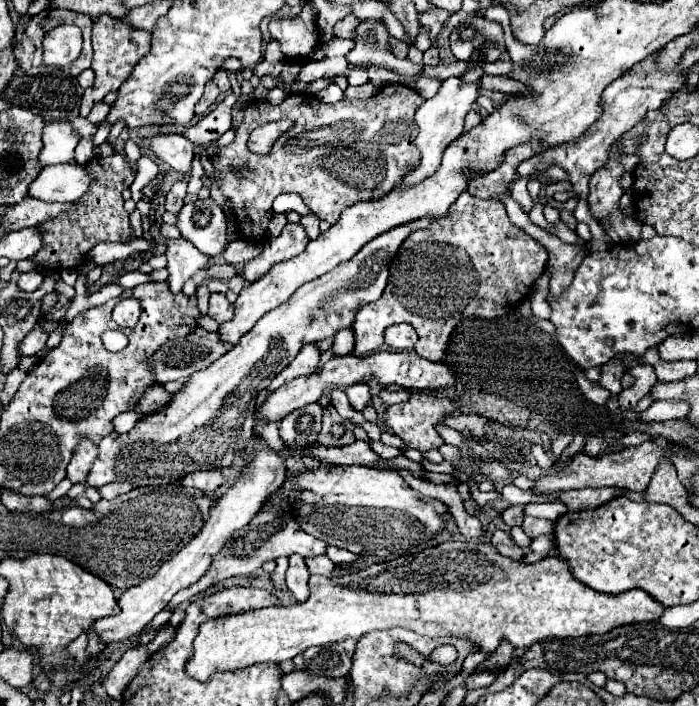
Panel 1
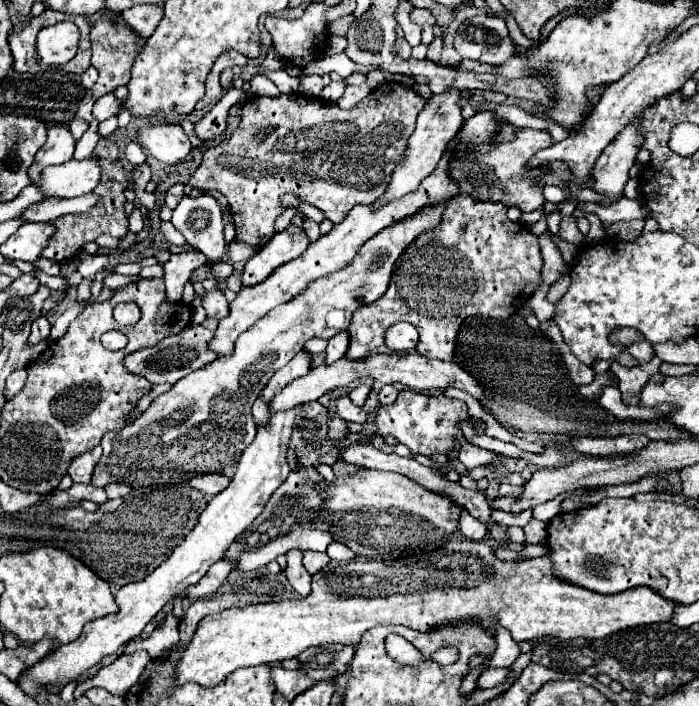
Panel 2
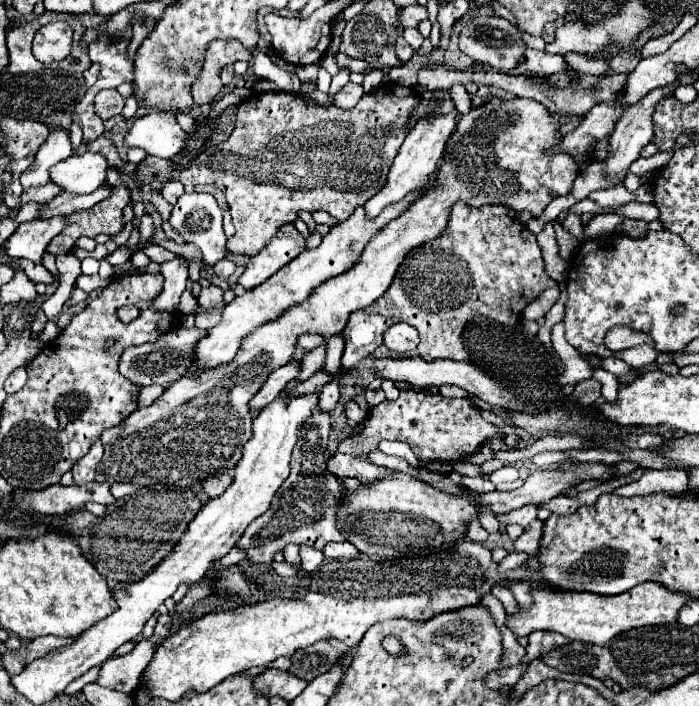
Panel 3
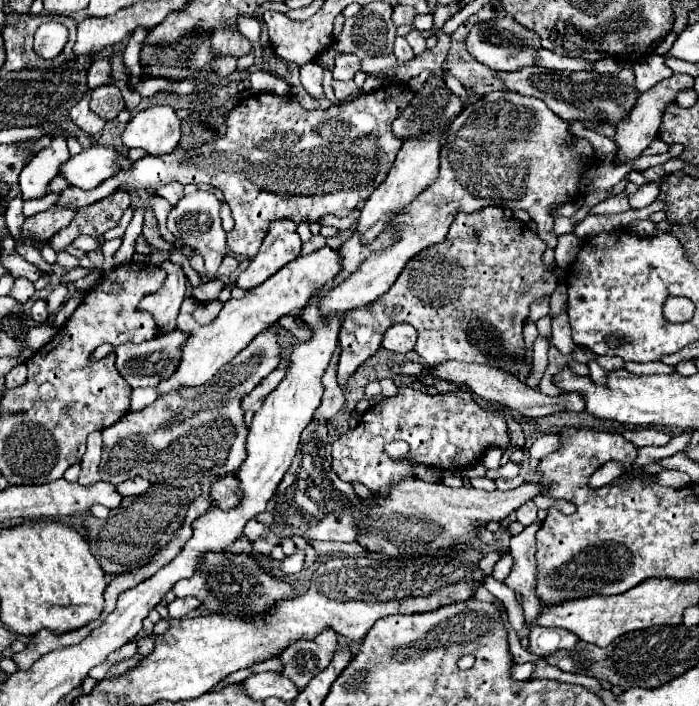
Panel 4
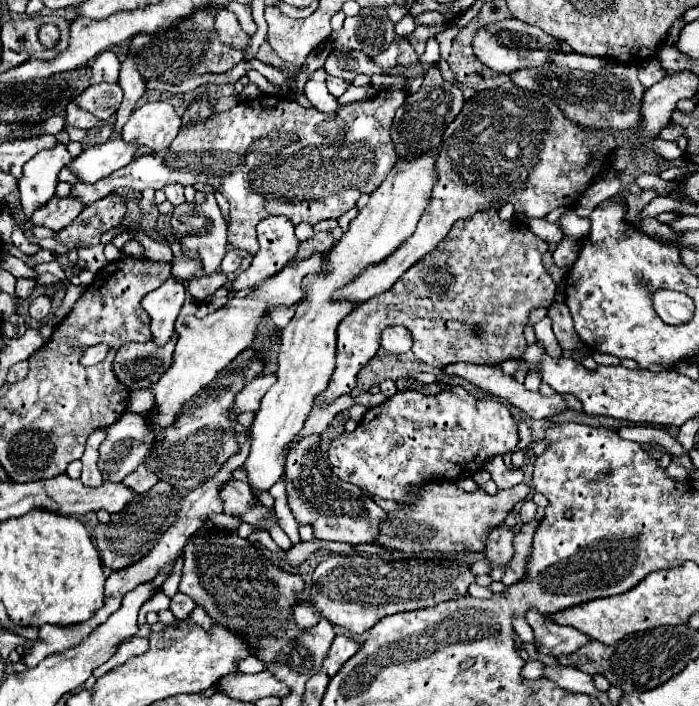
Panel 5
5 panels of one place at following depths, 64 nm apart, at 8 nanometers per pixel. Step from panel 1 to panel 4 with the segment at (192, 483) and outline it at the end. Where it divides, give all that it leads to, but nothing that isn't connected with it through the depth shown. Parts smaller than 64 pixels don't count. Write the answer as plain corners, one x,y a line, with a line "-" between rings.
228,474
224,478
218,478
210,484
210,496
212,500
216,500
224,510
236,506
236,502
240,502
240,496
236,494
236,488
238,488
238,480

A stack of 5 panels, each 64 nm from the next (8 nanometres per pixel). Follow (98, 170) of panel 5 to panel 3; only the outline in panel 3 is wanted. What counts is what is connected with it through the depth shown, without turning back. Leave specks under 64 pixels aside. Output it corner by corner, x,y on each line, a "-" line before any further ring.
86,152
84,156
70,156
60,164
52,166
50,180
60,186
60,190
72,194
90,194
106,178
108,162
102,154

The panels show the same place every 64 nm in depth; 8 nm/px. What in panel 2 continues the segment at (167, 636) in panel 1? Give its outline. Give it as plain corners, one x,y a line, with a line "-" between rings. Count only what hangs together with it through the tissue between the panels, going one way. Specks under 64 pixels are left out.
168,616
168,624
162,624
152,632
150,638
142,640
136,638
132,640
124,652
136,652
136,650
146,650
152,658
158,658
166,648
174,646
178,642
178,620
174,616

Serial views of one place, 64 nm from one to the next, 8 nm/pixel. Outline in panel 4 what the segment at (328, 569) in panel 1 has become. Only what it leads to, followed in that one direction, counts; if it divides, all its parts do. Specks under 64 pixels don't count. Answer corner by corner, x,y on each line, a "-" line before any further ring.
294,538
294,544
304,552
304,556
306,556
306,562
304,562
304,568
310,568
318,558
320,558
320,554
304,540
304,538

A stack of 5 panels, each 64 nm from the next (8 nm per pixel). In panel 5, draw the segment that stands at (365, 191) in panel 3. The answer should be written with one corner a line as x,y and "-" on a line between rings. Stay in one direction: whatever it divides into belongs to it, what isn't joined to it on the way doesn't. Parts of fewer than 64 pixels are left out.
382,90
376,96
350,102
340,106
336,112
320,112
316,108
302,108
296,100
286,96
260,96
260,100
248,100
236,104
232,110
212,116
206,122
190,124
180,130
176,140
160,154
146,154
134,158
128,166
118,172
98,180
96,184
72,184
70,198
80,200
82,204
92,204
112,192
130,188
130,190
162,190
168,184
210,184
214,190
222,192
230,202
230,226
228,226
228,244
236,250
248,254
258,252
256,226
268,216
288,216
294,226
300,222
316,224
328,218
340,218
344,212
356,206
362,194
374,192
388,172
396,164
396,148
392,148
390,126
396,114
396,108
404,104
404,90

